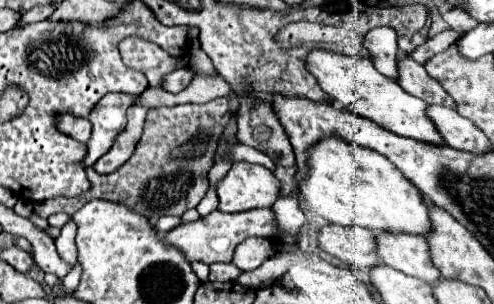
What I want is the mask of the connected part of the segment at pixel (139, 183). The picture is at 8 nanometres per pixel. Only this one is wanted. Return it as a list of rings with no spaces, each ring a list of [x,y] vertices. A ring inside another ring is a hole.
[[[217,98],[209,104],[183,104],[183,106],[173,106],[173,108],[151,108],[147,114],[147,120],[145,120],[143,136],[141,136],[133,156],[119,170],[115,170],[113,174],[97,174],[97,172],[93,172],[93,168],[87,168],[87,178],[91,184],[89,192],[83,192],[81,196],[73,196],[73,198],[57,196],[51,200],[37,202],[37,204],[33,204],[33,212],[41,218],[49,218],[49,214],[57,214],[57,212],[65,212],[65,214],[73,216],[91,198],[103,198],[103,200],[127,204],[129,208],[145,214],[147,218],[153,218],[155,212],[181,216],[185,210],[195,208],[201,202],[201,198],[205,196],[205,192],[209,190],[207,172],[213,166],[215,150],[217,150],[219,138],[223,136],[227,122],[229,122],[229,100],[227,98]],[[193,136],[203,136],[203,140],[201,140],[203,154],[195,154],[195,150],[193,150],[193,156],[191,156],[189,142],[193,140]]]

